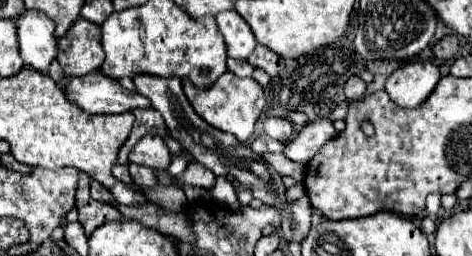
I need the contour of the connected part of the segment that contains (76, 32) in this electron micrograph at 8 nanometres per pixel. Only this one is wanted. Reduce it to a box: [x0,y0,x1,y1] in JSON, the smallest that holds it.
[57,18,103,76]

